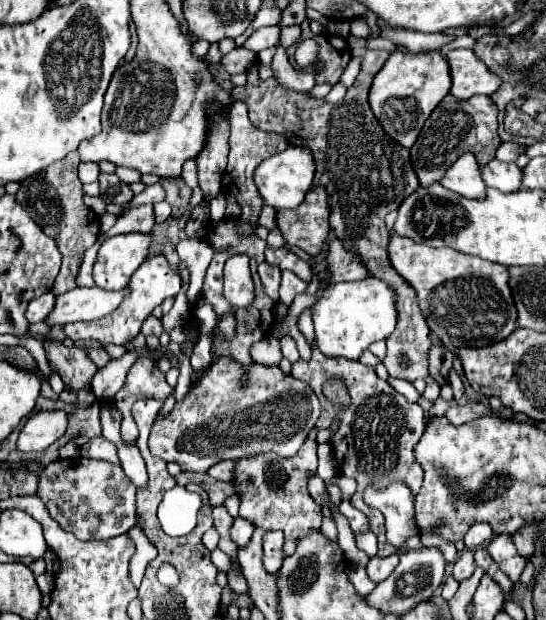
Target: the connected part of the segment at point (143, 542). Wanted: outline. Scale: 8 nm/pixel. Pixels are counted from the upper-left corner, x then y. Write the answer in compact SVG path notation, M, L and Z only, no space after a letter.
M134 525L126 535L128 535L128 537L134 541L134 545L136 545L136 553L134 553L132 563L130 563L130 579L132 579L132 583L138 587L140 581L142 581L142 577L144 577L146 567L148 567L150 561L158 555L158 549L148 541L148 537L146 537L136 525Z

